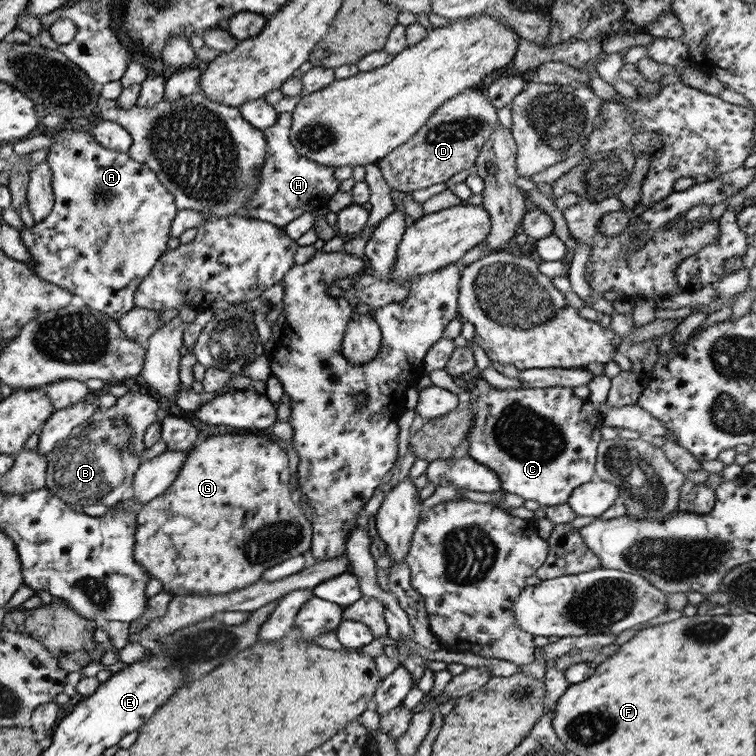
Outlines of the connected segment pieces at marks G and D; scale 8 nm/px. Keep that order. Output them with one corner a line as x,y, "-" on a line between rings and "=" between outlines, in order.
226,433
207,437
198,446
189,450
186,460
174,479
174,482
156,498
150,499
137,510
137,527
135,530
134,560
149,574
162,582
162,591
172,595
208,596
227,594
238,589
244,589
258,581
266,569
276,567
284,559
303,555
311,547
312,523
306,518
303,510
290,497
290,464
286,450
278,443
266,437
246,433
=
468,90
450,98
434,110
434,114
428,118
426,124
412,135
403,146
398,146
391,154
376,163
381,170
384,181
390,188
403,193
412,193
415,190
426,189
435,184
448,182
454,175
462,170
474,168
476,158
480,154
492,132
500,124
498,120
498,108
494,108
486,93
482,90

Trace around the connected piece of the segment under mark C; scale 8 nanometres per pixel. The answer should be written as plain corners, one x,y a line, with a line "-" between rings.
476,371
468,377
460,375
460,378
464,378
466,383
466,389
469,390
470,399
472,400
472,405
478,406
478,411
473,414
474,424
471,424
469,432
467,434
468,441
468,456
472,457
476,462
483,464
493,470
501,482
501,490
504,492
510,492
510,494
518,494
522,496
524,500
536,500
541,506
556,506
559,504
564,504
568,502
570,494
573,493
575,488
582,486
587,482
596,479
595,474
595,464
597,455
597,446
603,439
601,435
601,428
603,426
599,416
597,415
597,410
594,405
592,405
588,398
582,400
582,398
576,397
574,395
574,387
568,388
567,386
550,386
546,388
526,388
521,389
496,389
488,384
486,381
486,374

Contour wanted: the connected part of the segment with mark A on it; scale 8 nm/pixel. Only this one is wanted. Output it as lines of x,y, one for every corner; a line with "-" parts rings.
59,130
53,133
54,144
48,150
46,163
50,165
52,170
51,188
54,196
54,204
51,213
46,216
42,222
35,223
32,227
19,231
20,238
24,242
24,246
28,254
32,257
31,269
34,270
34,260
44,260
42,262
42,278
52,284
57,284
60,288
65,288
72,294
78,296
79,303
82,303
90,308
94,308
118,320
123,314
126,314
131,308
135,307
135,294
138,285
150,274
152,267
168,250
168,240
170,240
170,229
177,213
177,206
174,200
174,195
158,181
158,178
152,170
146,165
139,164
136,160
130,158
128,152
109,150
100,146
94,141
92,134
82,132
82,130

